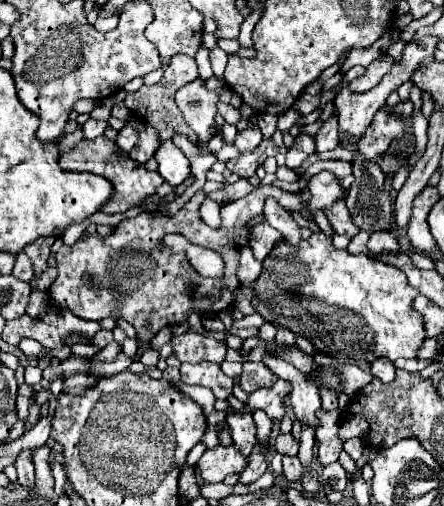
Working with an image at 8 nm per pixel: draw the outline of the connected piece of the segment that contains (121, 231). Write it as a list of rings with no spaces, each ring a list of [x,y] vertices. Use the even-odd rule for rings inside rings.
[[[319,172],[311,176],[309,184],[309,202],[303,202],[301,190],[299,192],[287,192],[279,186],[259,186],[251,194],[247,194],[241,200],[221,204],[221,226],[211,228],[203,222],[199,214],[199,206],[205,200],[205,192],[199,190],[175,216],[163,216],[161,212],[143,212],[137,218],[123,220],[117,224],[115,234],[109,238],[93,236],[81,236],[75,246],[61,246],[57,252],[57,266],[59,276],[49,288],[51,300],[59,308],[69,308],[75,316],[85,320],[103,320],[103,318],[125,318],[131,326],[141,330],[139,340],[147,342],[151,334],[157,334],[163,326],[173,326],[187,322],[189,312],[197,312],[199,316],[211,316],[227,310],[235,298],[235,290],[239,288],[237,278],[237,264],[233,264],[233,254],[225,252],[225,264],[227,274],[223,280],[211,280],[201,278],[193,266],[187,262],[185,254],[169,252],[167,248],[159,246],[159,240],[167,232],[179,232],[191,244],[199,244],[211,250],[237,250],[237,256],[243,246],[249,246],[249,234],[247,222],[263,214],[265,198],[273,196],[287,212],[299,212],[301,216],[313,220],[313,212],[323,212],[325,208],[331,208],[339,198],[347,196],[347,190],[339,184],[339,178],[333,172]],[[83,272],[91,274],[95,284],[87,288],[85,284],[79,284],[79,276]],[[189,282],[193,286],[193,292],[187,294]],[[145,324],[151,324],[151,332],[145,330]]]

